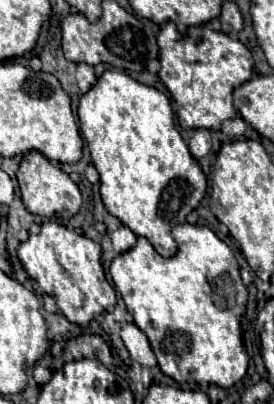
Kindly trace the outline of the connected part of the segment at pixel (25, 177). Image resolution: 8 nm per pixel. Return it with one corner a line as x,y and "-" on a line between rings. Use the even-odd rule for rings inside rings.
29,151
23,157
19,171
17,171
17,181
19,181
23,205
33,215
41,215
41,217
47,217
53,221
67,221
81,209
83,199
81,199
79,187
71,181
71,177
65,171
55,167
39,151

